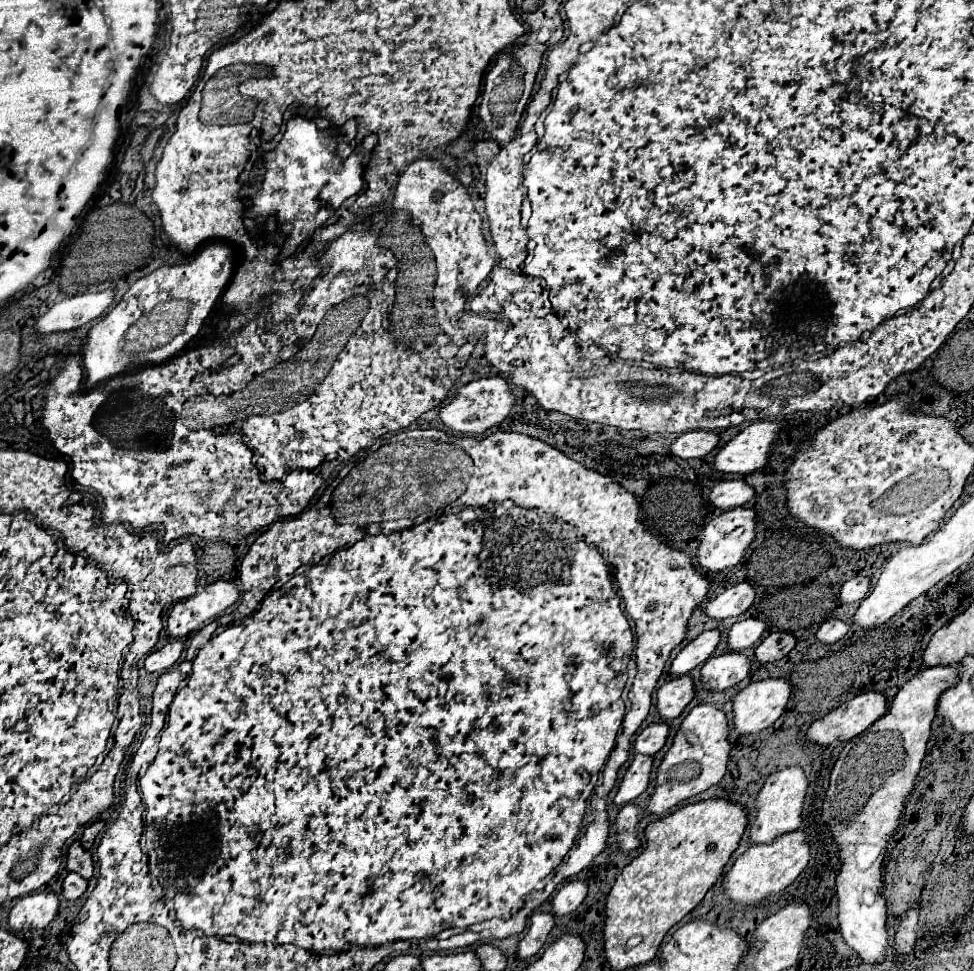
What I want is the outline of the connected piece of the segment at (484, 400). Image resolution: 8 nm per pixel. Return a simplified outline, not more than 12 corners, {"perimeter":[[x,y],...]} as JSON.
{"perimeter":[[504,378],[458,390],[440,420],[478,436],[510,416],[516,396]]}

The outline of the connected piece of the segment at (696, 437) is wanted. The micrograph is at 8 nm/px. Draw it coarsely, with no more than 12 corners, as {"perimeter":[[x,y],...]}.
{"perimeter":[[692,430],[674,440],[672,454],[704,458],[718,432]]}

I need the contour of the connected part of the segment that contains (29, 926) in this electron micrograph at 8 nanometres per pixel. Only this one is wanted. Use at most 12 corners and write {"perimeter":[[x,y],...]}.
{"perimeter":[[52,892],[24,896],[10,910],[16,934],[42,930],[56,918]]}

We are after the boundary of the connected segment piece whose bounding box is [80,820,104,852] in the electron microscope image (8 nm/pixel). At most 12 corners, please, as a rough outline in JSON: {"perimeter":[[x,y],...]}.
{"perimeter":[[96,820],[84,830],[80,844],[92,850],[96,836],[104,828],[104,820]]}

